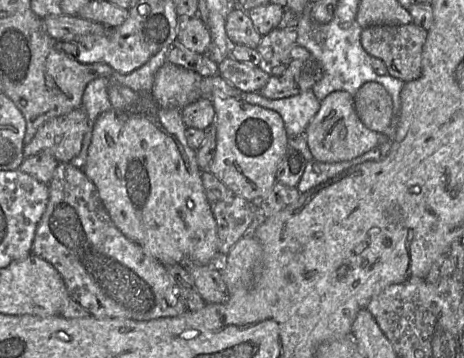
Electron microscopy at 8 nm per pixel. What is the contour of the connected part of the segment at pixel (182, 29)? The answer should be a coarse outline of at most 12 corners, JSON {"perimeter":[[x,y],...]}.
{"perimeter":[[198,17],[180,18],[177,44],[207,54],[211,37]]}

